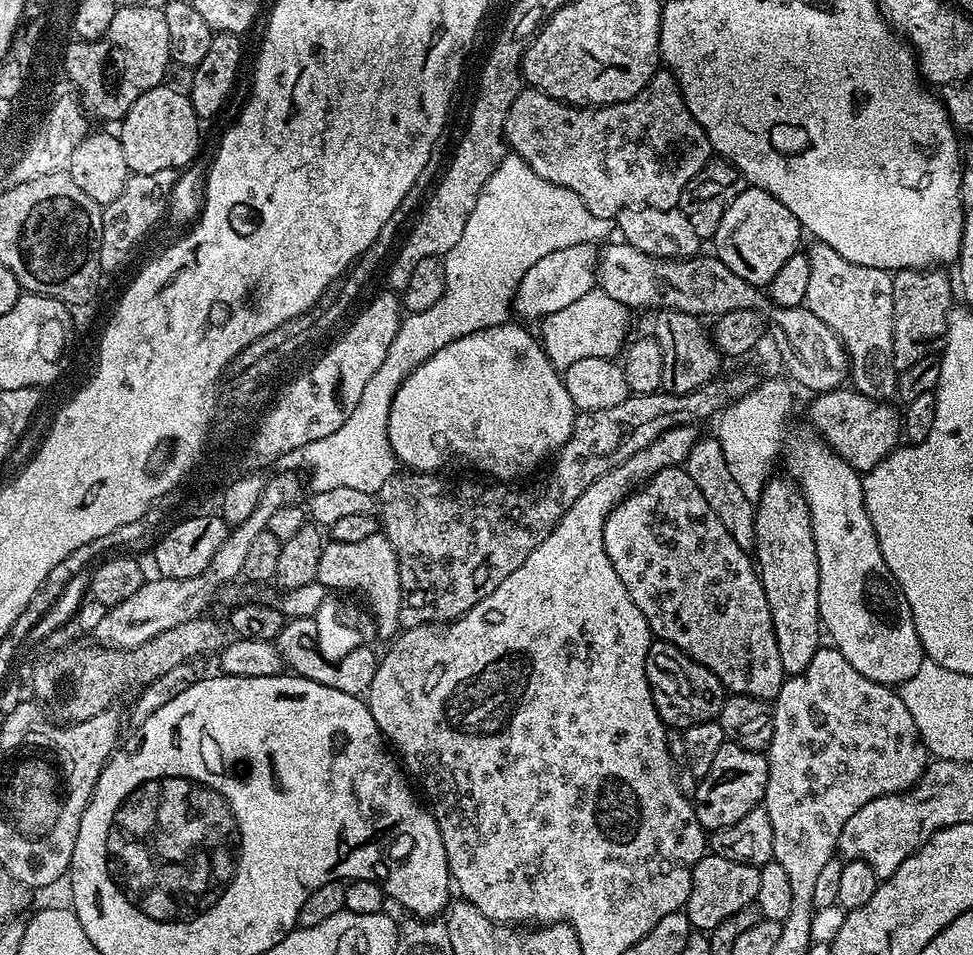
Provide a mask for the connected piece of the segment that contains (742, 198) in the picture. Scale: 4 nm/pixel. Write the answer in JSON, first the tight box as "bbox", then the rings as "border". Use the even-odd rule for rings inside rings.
{"bbox":[714,186,802,286],"border":[[[748,186],[726,206],[726,214],[722,214],[722,222],[718,222],[714,255],[746,282],[767,286],[801,247],[800,236],[802,229],[798,218],[794,218],[778,198],[766,194],[766,190]]]}

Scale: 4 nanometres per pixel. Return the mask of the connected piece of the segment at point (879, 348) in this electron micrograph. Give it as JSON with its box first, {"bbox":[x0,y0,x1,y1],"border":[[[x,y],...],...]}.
{"bbox":[804,242,898,401],"border":[[[816,242],[806,255],[810,262],[810,279],[806,286],[804,304],[816,318],[826,322],[844,344],[848,352],[848,375],[853,389],[875,400],[891,401],[896,396],[898,370],[894,366],[894,282],[893,273],[887,268],[858,266],[858,262],[846,262],[838,250]]]}

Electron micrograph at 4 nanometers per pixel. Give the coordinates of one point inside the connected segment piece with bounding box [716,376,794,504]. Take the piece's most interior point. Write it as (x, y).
(750, 431)

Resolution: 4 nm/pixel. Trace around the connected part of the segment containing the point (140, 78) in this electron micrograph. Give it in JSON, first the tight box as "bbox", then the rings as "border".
{"bbox":[62,2,172,122],"border":[[[138,2],[134,6],[125,8],[117,7],[114,22],[110,22],[110,30],[106,30],[106,34],[102,34],[102,38],[97,40],[77,39],[75,43],[69,43],[63,49],[62,68],[68,71],[75,91],[79,92],[86,101],[91,115],[95,119],[97,116],[100,120],[113,120],[113,122],[123,120],[130,110],[130,106],[134,106],[134,102],[138,102],[142,93],[164,84],[164,74],[168,71],[168,65],[172,58],[170,33],[166,27],[163,7],[151,8],[144,2]]]}

